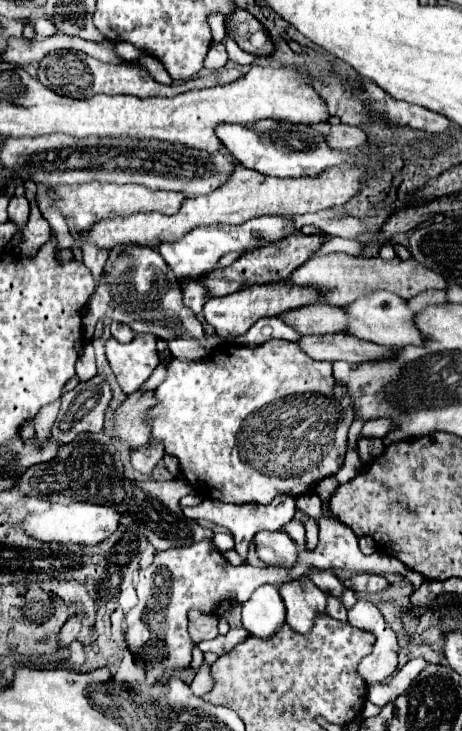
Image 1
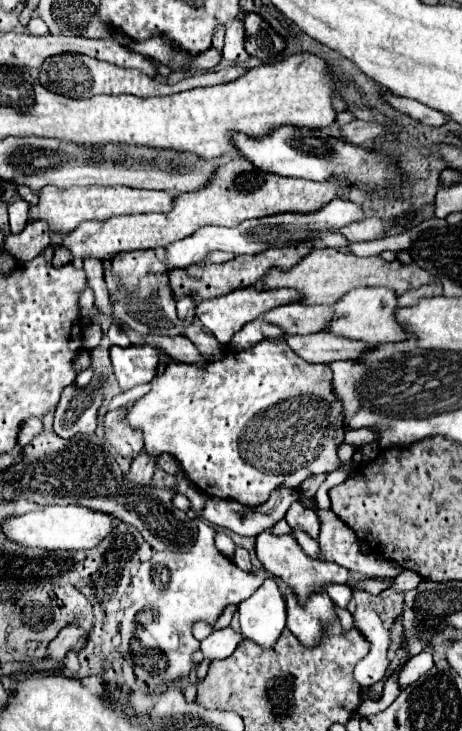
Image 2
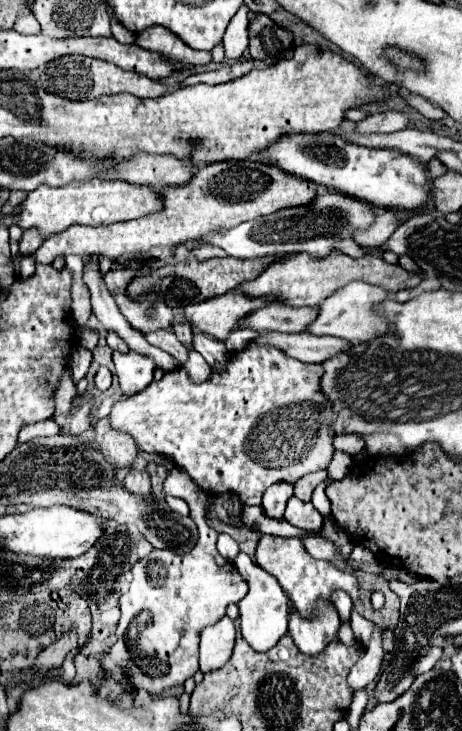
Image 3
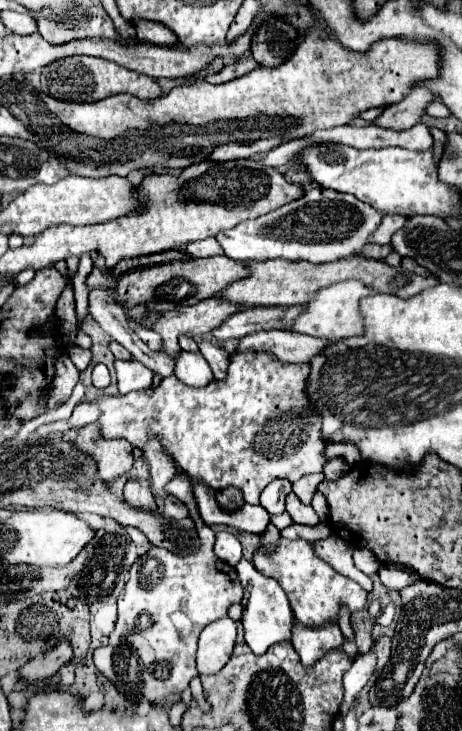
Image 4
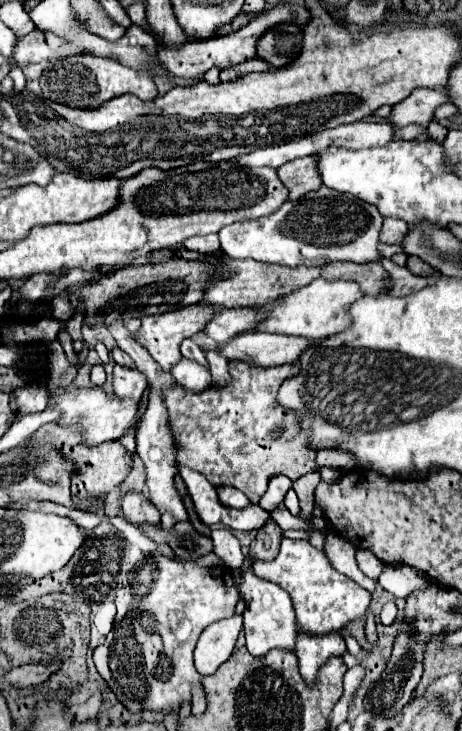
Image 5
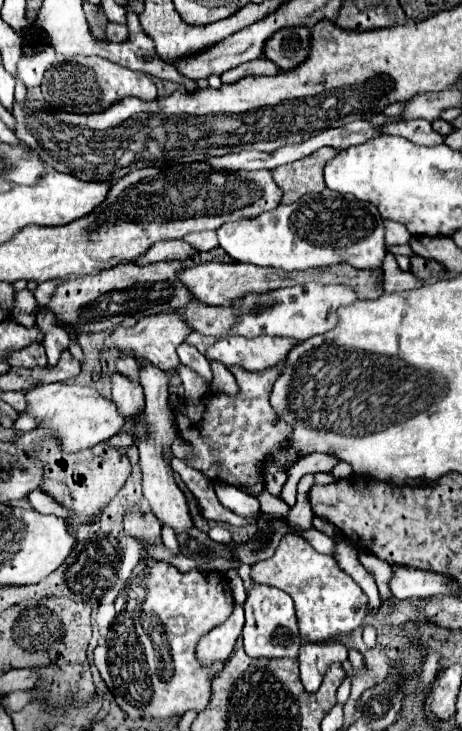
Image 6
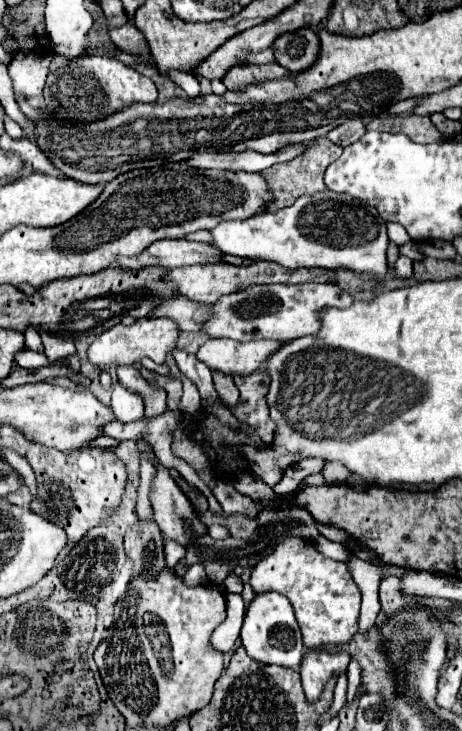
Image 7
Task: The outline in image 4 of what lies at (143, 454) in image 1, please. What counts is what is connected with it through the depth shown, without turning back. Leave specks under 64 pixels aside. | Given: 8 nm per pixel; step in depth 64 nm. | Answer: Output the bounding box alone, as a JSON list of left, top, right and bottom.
[124,480,156,512]

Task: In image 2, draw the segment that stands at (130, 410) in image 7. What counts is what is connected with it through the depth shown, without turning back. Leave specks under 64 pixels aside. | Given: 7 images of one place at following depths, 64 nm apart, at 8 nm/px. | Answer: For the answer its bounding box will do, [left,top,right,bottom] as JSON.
[110,337,159,390]

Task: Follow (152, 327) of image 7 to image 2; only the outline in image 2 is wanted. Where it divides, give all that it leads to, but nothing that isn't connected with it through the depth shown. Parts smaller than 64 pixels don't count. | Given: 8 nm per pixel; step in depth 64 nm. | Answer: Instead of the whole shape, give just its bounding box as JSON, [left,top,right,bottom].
[196,286,300,344]

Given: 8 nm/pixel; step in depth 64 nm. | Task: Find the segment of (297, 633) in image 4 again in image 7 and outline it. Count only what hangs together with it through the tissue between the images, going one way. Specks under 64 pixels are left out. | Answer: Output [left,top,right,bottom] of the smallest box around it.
[300,650,350,702]

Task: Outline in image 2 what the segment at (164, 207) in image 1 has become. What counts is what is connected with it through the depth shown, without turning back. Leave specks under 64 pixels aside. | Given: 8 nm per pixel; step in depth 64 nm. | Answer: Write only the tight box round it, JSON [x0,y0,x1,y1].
[28,186,174,232]

